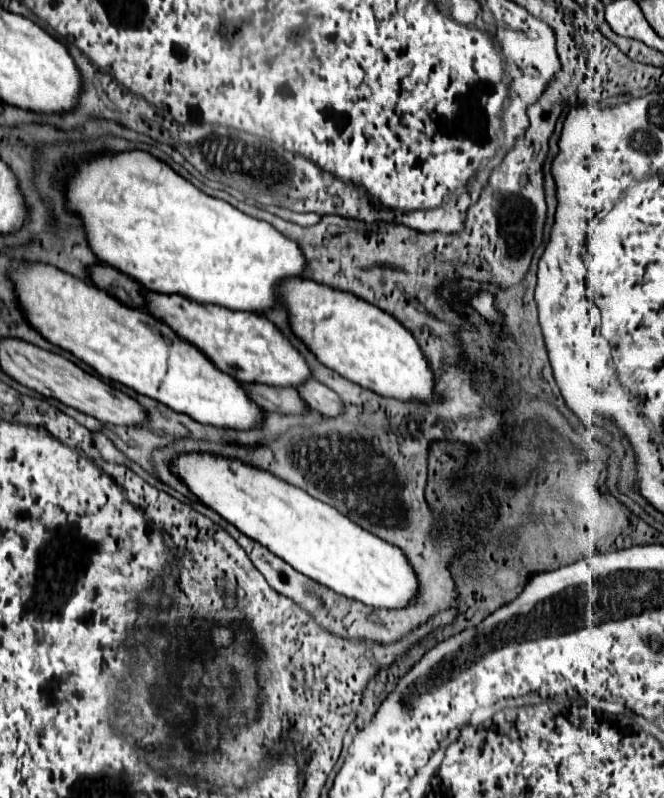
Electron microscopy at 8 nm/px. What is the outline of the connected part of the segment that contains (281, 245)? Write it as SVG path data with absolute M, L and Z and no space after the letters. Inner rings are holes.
M145 151L103 155L81 163L69 179L67 205L83 217L93 253L103 263L143 281L145 289L155 293L179 293L197 303L263 313L281 307L279 285L285 279L303 277L307 267L303 251L293 239L285 237L267 221L249 217L227 201L205 195ZM187 215L193 215L193 221L187 221Z

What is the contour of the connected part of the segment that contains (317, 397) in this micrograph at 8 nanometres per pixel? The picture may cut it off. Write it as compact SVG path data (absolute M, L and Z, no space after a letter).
M311 381L311 385L303 385L303 389L297 389L311 409L319 411L325 417L339 417L343 413L343 401L337 397L335 391L325 387L319 381Z

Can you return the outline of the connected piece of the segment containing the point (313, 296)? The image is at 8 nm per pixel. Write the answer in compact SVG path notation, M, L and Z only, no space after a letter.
M311 279L287 281L287 285L283 285L283 291L283 301L287 301L287 311L291 315L289 319L295 335L303 339L303 343L317 355L323 365L337 371L345 379L375 391L381 397L391 397L397 401L415 401L421 405L433 405L441 399L435 391L437 379L431 371L431 363L419 347L419 341L407 327L403 327L395 317L391 317L391 313L371 305L369 301L359 299L353 293L327 289L325 285L319 285Z

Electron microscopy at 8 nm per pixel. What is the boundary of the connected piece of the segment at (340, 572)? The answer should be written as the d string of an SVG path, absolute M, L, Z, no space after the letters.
M181 455L171 469L207 507L233 523L241 533L331 591L367 607L389 611L417 603L421 581L399 547L375 537L299 487L287 485L271 477L271 473L251 469L241 461L213 455Z

